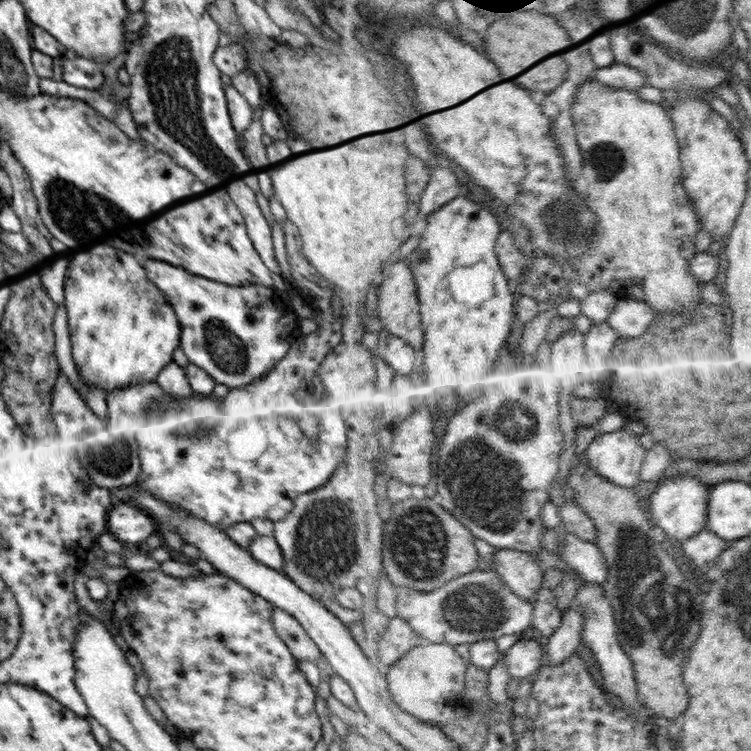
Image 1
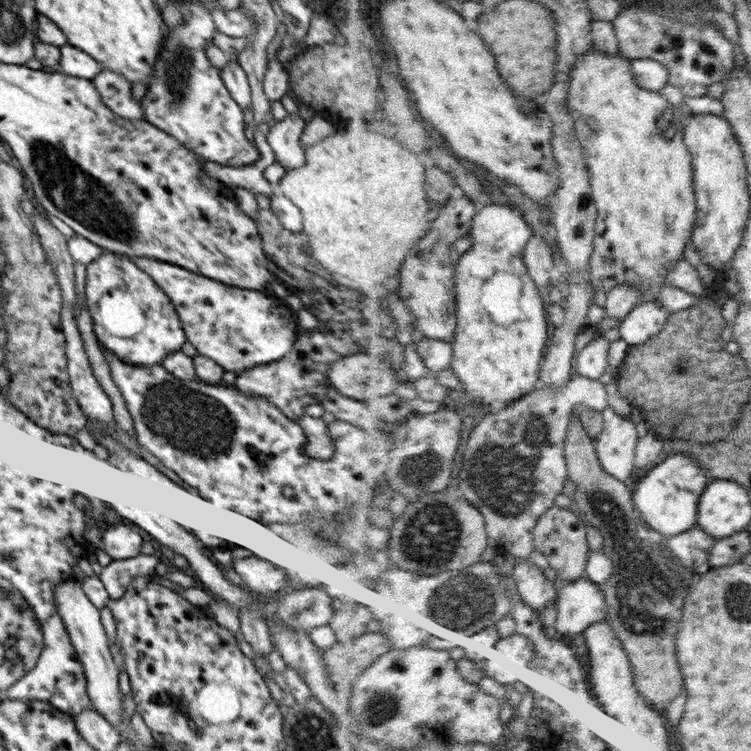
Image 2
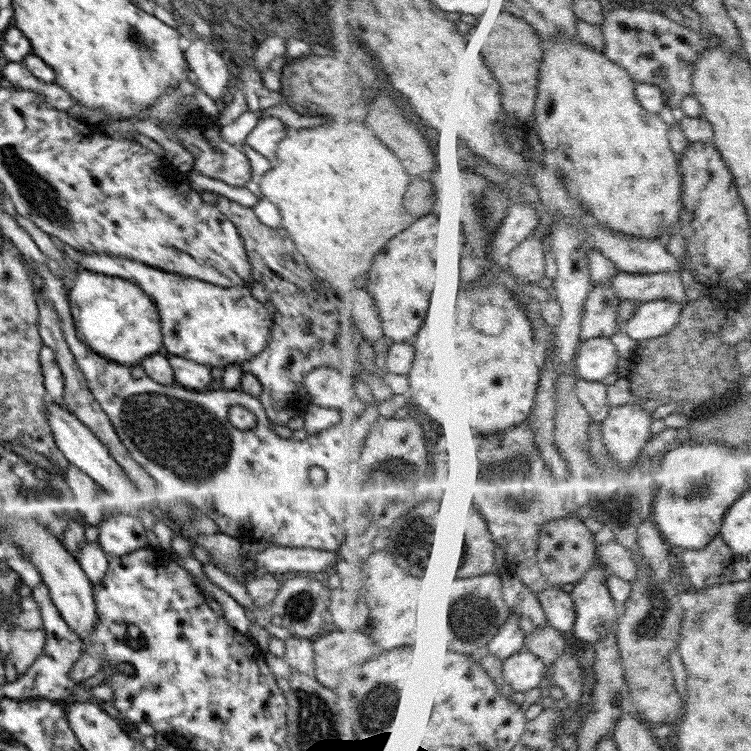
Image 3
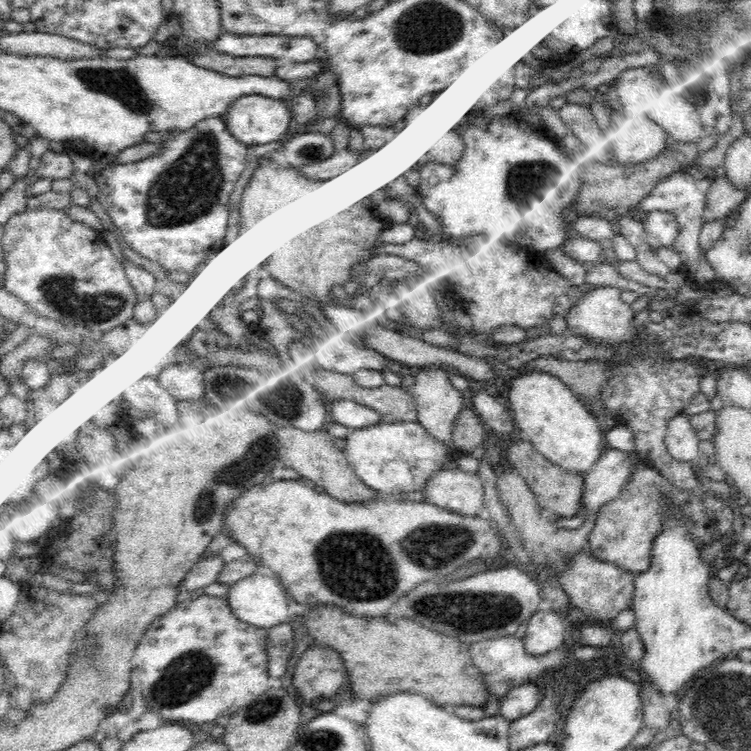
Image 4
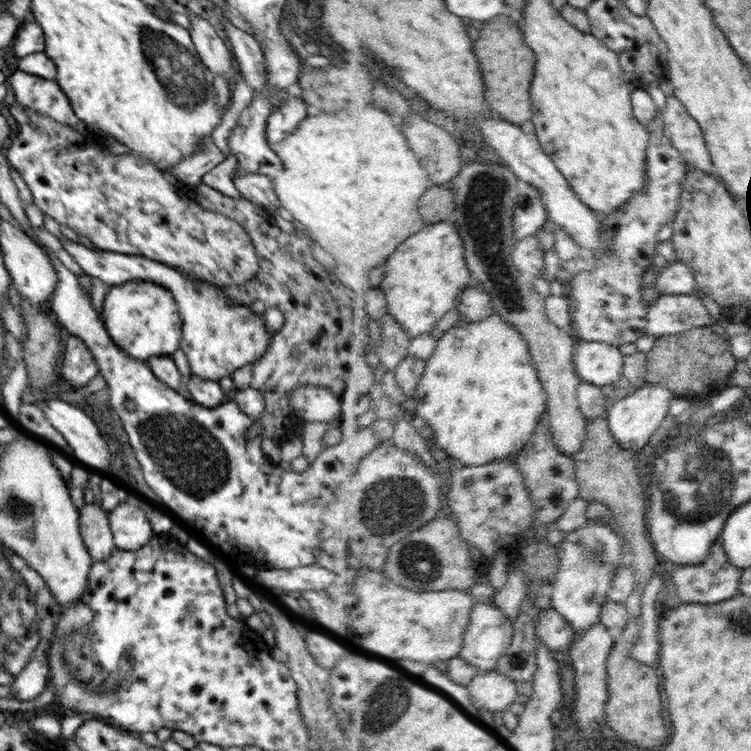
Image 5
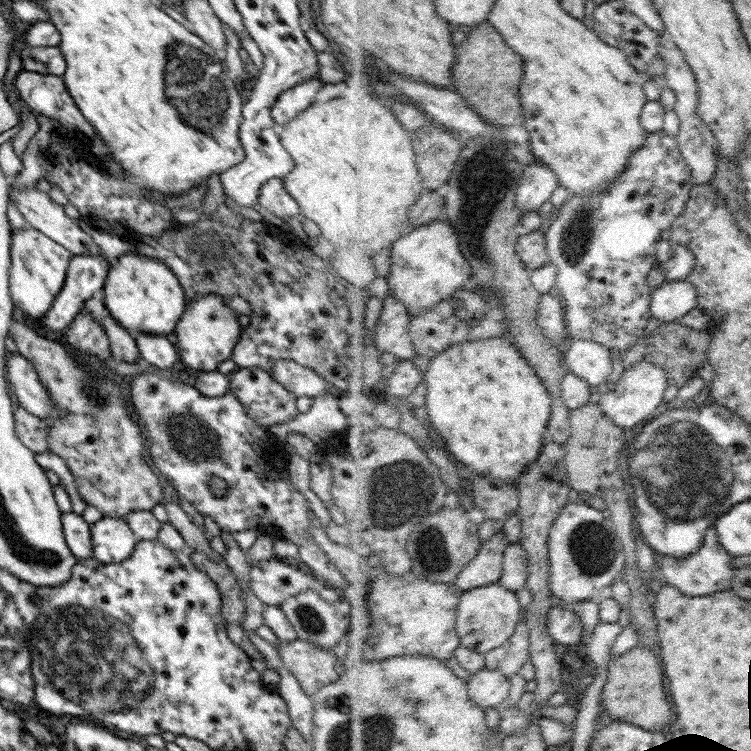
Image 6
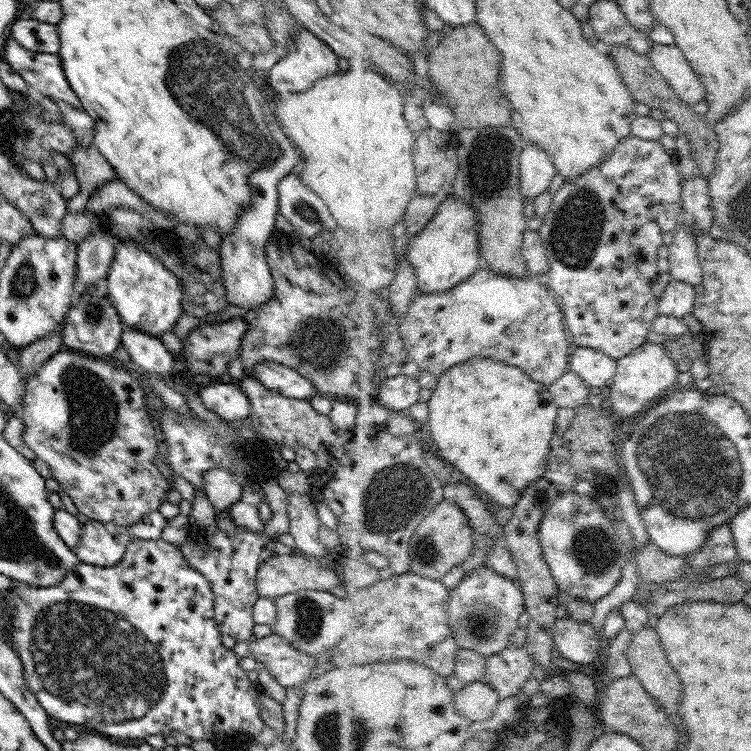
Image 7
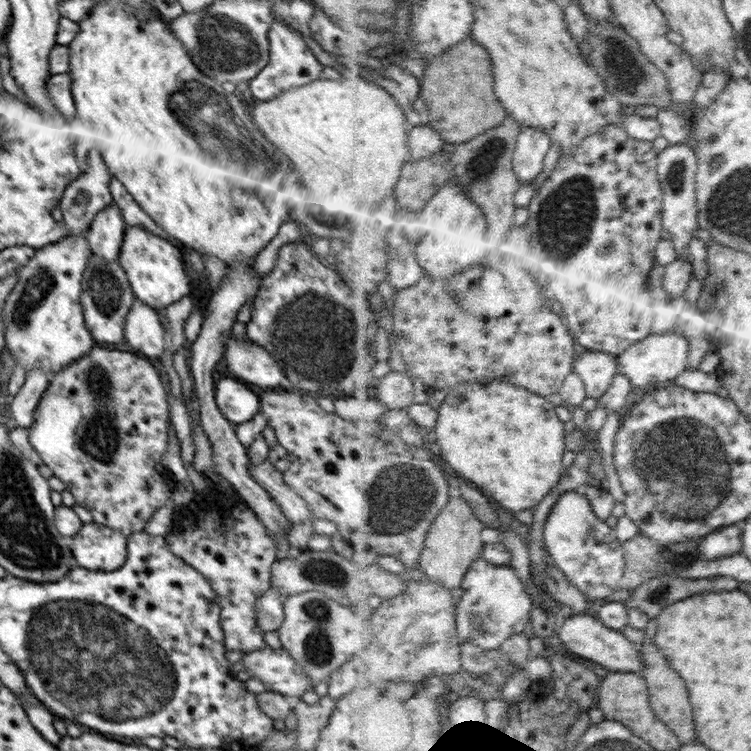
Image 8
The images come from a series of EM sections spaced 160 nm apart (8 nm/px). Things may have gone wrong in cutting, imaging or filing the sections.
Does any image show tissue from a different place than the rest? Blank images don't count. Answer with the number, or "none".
4

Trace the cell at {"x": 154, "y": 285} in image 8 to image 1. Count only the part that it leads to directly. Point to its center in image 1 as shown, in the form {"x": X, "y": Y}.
{"x": 123, "y": 331}

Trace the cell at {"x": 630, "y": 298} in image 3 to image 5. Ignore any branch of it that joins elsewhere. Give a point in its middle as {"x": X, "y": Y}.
{"x": 679, "y": 279}

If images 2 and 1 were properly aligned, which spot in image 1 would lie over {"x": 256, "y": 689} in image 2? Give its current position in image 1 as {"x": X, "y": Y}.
{"x": 290, "y": 671}

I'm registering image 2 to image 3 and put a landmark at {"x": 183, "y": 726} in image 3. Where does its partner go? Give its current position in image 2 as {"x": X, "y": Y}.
{"x": 182, "y": 739}

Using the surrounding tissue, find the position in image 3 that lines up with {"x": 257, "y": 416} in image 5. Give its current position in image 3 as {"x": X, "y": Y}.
{"x": 252, "y": 396}

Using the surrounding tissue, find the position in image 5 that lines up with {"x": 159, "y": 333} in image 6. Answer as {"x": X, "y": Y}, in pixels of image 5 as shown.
{"x": 165, "y": 344}

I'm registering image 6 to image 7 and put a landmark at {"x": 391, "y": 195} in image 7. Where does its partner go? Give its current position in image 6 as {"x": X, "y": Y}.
{"x": 385, "y": 199}

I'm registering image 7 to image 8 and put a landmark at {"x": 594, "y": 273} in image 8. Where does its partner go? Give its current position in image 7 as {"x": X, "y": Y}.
{"x": 600, "y": 276}

